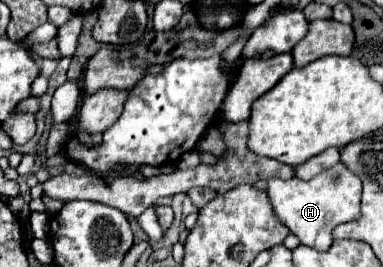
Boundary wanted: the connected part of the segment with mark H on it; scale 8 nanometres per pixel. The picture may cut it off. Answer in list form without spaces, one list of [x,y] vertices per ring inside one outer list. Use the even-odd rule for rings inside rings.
[[[336,163],[334,167],[322,171],[310,181],[304,179],[278,179],[272,177],[266,181],[266,193],[272,203],[274,215],[300,239],[300,243],[314,247],[318,251],[326,251],[332,245],[332,229],[340,223],[352,221],[360,215],[360,193],[362,181],[346,169],[344,163]]]

